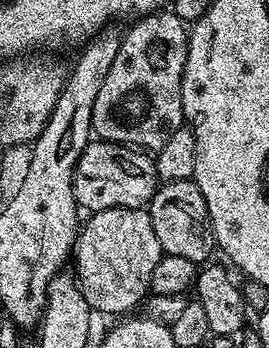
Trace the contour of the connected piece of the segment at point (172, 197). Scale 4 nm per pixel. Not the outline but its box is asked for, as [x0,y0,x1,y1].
[148,179,216,263]

